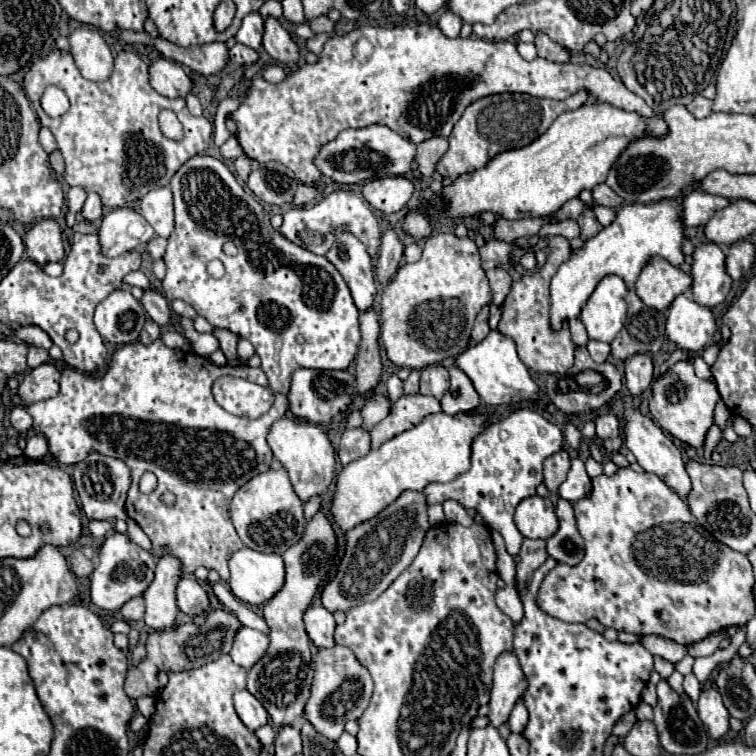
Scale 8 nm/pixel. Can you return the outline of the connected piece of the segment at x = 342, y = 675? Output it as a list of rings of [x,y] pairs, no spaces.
[[[344,646],[318,650],[314,656],[314,682],[310,686],[310,698],[304,706],[304,718],[314,726],[318,734],[328,740],[338,740],[348,720],[358,720],[366,710],[372,696],[370,672],[358,662],[358,658]]]

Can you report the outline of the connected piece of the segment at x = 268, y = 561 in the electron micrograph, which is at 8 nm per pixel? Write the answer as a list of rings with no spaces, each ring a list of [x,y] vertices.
[[[242,548],[230,558],[232,594],[246,604],[264,604],[284,586],[284,562],[280,554],[262,554]]]

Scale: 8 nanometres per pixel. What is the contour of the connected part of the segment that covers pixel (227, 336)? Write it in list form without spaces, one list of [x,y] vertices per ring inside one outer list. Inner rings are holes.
[[[216,328],[216,330],[214,330],[214,336],[218,338],[218,342],[220,342],[220,350],[224,352],[224,356],[226,356],[228,360],[236,358],[236,344],[238,344],[238,336],[236,336],[234,332],[230,332],[230,330],[220,330],[220,328]]]

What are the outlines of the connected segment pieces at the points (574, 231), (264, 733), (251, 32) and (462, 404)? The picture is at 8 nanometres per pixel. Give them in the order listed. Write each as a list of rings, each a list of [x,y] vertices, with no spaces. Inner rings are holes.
[[[567,219],[555,224],[546,224],[541,228],[538,237],[540,238],[548,235],[563,236],[568,240],[572,240],[580,236],[580,227],[577,221],[572,219]]]
[[[264,724],[262,728],[256,730],[256,736],[258,736],[258,740],[260,740],[264,746],[270,746],[270,744],[274,742],[274,738],[276,738],[276,730],[274,730],[270,724]]]
[[[252,12],[242,20],[242,26],[234,38],[236,42],[258,50],[262,44],[262,34],[264,34],[264,18],[258,12]]]
[[[452,366],[450,368],[450,390],[444,394],[440,404],[446,414],[456,416],[456,414],[466,414],[466,412],[476,410],[482,404],[482,398],[474,390],[472,380],[458,366]]]

